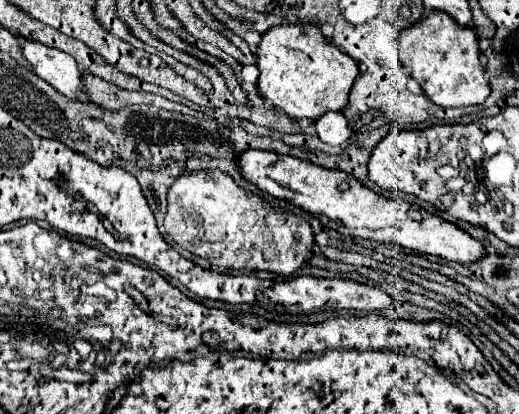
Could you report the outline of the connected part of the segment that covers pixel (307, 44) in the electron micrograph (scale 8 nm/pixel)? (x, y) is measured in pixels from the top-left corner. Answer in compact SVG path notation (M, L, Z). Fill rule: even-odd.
M315 23L271 27L257 47L259 93L291 119L317 121L327 111L343 111L359 73L357 61L331 45Z

